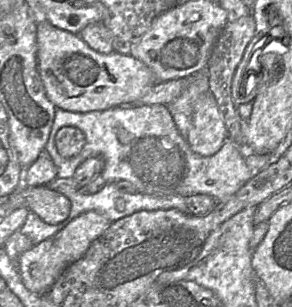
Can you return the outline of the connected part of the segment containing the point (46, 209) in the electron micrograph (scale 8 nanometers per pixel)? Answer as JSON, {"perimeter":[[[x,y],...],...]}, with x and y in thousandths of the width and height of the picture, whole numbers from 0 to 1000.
{"perimeter":[[[62,606],[55,622],[68,622],[68,632],[86,645],[99,687],[127,697],[164,730],[199,730],[219,720],[240,694],[240,655],[219,635],[171,619],[161,606]]]}

